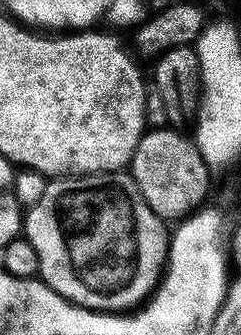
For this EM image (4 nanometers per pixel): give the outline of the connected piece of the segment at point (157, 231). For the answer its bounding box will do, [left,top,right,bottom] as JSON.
[23,173,171,312]

